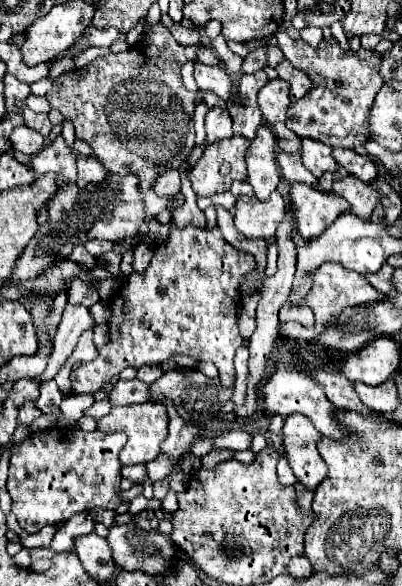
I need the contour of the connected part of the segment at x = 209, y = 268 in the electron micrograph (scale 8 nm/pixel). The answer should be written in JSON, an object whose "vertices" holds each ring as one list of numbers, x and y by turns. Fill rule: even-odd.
{"vertices":[[174,221,170,223,170,235,164,243,154,247,154,257,144,273,132,273,126,285,118,291,118,295,110,303,110,321,108,321,108,343,98,347,98,357,90,363,82,363,74,367,70,375,72,393,82,395,102,389,104,383,110,383,112,377,132,365,140,369,142,365,158,365,168,361,172,355,190,355,200,361,212,361,220,371,220,381,224,387,230,387,234,381,234,355,242,345,242,337,238,333,236,323,236,303,238,289,242,277,252,273,256,267,254,257,250,253,234,249,220,233,220,229,200,229,194,225,178,227]]}

